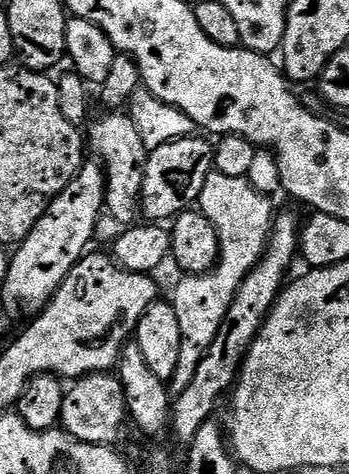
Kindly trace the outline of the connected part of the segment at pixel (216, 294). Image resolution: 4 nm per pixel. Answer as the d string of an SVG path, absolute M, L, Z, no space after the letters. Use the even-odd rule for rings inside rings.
M213 171L206 179L198 209L216 229L220 255L216 266L208 273L181 276L170 296L174 315L178 315L178 328L182 331L182 351L170 382L173 390L186 388L190 379L194 379L194 371L214 343L214 335L218 335L218 327L222 327L222 319L226 319L226 311L230 311L230 303L234 303L234 295L238 295L238 287L242 287L246 275L250 275L252 268L264 257L272 235L272 201L271 196L257 191L247 177L231 177Z

